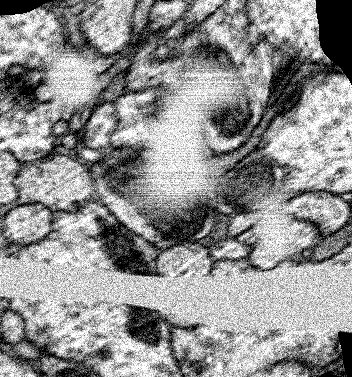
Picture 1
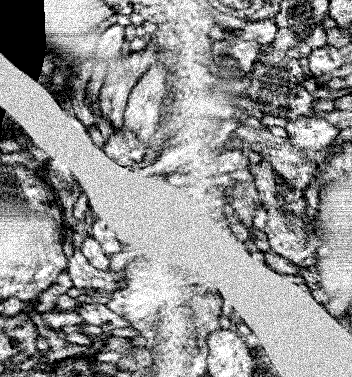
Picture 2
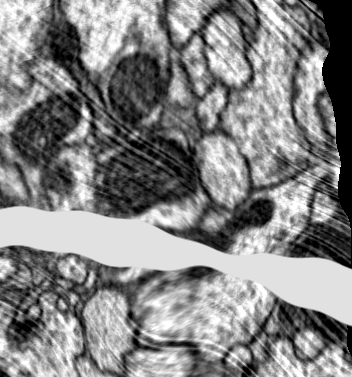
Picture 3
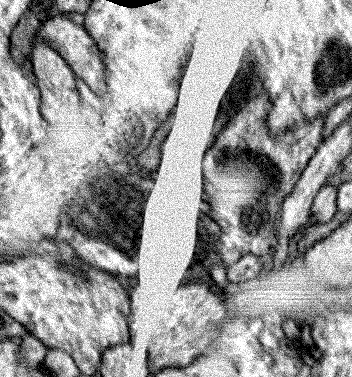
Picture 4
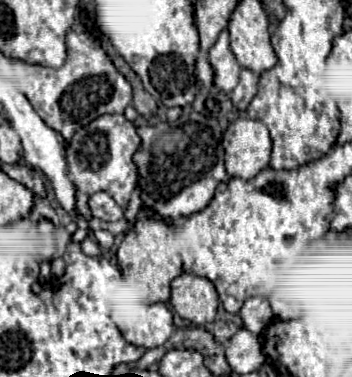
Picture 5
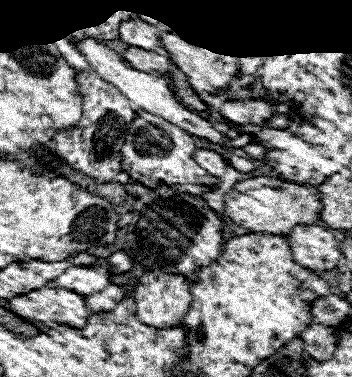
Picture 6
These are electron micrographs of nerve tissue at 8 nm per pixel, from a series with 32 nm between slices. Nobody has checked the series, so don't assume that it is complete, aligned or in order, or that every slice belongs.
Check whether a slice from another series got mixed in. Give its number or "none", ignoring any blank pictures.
2

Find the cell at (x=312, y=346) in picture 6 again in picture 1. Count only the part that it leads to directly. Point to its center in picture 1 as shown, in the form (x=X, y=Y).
(x=23, y=349)

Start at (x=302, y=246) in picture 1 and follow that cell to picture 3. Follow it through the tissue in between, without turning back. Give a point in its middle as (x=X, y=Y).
(x=225, y=49)

